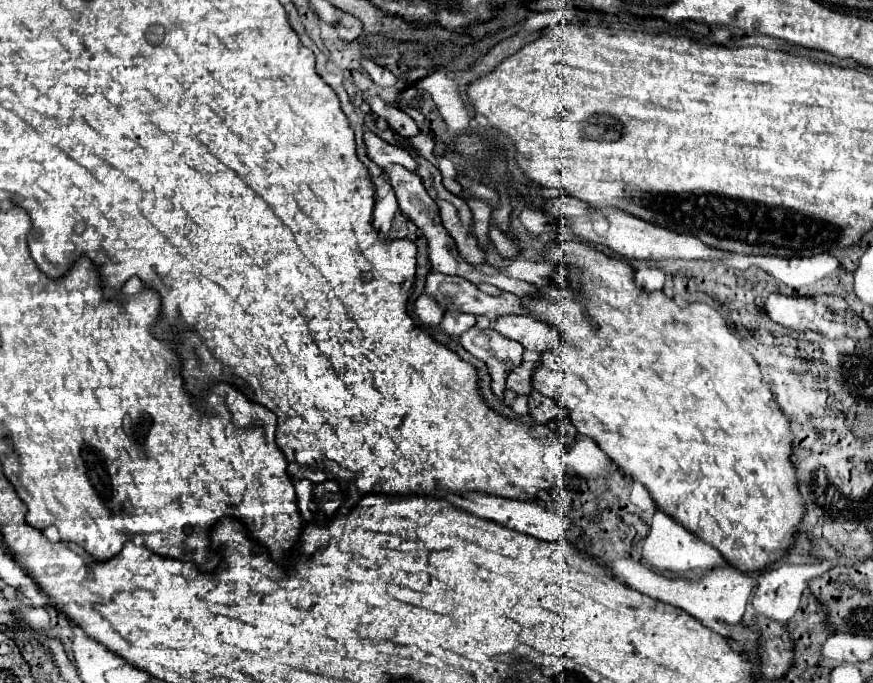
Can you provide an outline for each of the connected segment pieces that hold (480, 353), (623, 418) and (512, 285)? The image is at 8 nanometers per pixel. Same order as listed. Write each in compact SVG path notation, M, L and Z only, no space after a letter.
M471 327L461 335L461 345L477 359L481 359L491 375L491 391L503 401L505 379L521 363L523 345L499 335L495 329Z
M549 243L545 247L545 257L553 261L561 271L569 269L565 279L551 277L551 283L537 287L535 295L523 297L523 307L527 313L543 323L549 323L551 327L559 329L563 333L563 345L555 351L545 351L539 359L539 365L533 373L531 385L535 391L557 399L569 409L571 421L577 427L579 433L591 437L599 443L599 447L621 467L625 473L629 473L635 481L643 483L655 503L675 521L679 521L685 529L691 529L693 533L699 533L703 541L713 545L723 553L723 557L735 565L741 571L759 571L767 563L781 557L797 531L797 525L803 517L803 499L797 491L797 477L795 467L791 463L791 441L793 435L789 431L787 417L779 411L771 391L765 387L761 379L759 365L755 359L741 347L739 339L727 329L727 323L723 321L721 313L711 309L705 303L689 303L687 307L679 307L671 297L667 297L663 291L645 291L635 285L633 281L633 267L617 257L607 257L605 253L593 249L593 247L581 247L581 249L567 249L567 243Z
M393 165L391 171L389 171L389 183L395 191L395 197L399 201L399 209L403 211L403 215L407 215L425 235L427 243L429 243L429 261L433 265L435 271L439 273L445 273L445 275L457 275L457 277L463 277L467 281L471 281L473 285L479 285L479 283L489 283L489 285L495 285L499 287L501 291L507 291L507 293L513 293L517 297L523 297L525 293L529 295L529 289L531 289L531 283L525 283L525 281L519 281L519 279L511 279L511 277L505 277L501 275L499 271L495 271L489 263L483 263L483 265L471 265L467 263L461 253L457 251L457 245L453 241L453 237L447 233L447 229L443 227L441 223L441 217L439 217L439 207L437 203L427 195L425 187L423 187L423 181L417 173L405 169L403 165Z

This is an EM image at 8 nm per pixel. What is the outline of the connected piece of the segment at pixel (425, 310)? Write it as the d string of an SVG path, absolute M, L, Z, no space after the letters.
M421 295L415 301L415 313L419 317L419 321L425 327L437 327L443 319L443 309L429 297L429 295Z

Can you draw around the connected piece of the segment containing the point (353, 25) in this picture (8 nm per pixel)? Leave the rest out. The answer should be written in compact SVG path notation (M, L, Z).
M343 13L343 17L337 21L337 25L333 25L333 29L337 31L337 35L345 41L353 41L363 33L363 23L357 17L351 17L349 13Z

